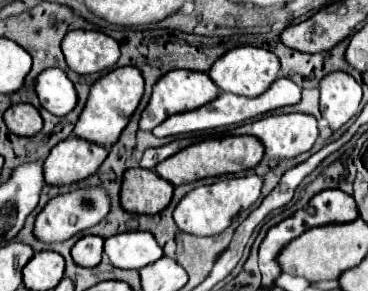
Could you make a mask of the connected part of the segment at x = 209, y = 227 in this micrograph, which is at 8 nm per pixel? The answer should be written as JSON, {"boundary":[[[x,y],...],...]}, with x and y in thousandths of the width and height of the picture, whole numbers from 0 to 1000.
{"boundary":[[[696,598],[603,619],[571,639],[538,639],[484,694],[473,722],[473,763],[495,797],[527,811],[587,811],[630,770],[630,749],[652,722],[679,715],[707,680],[707,646],[712,646],[712,612]]]}

